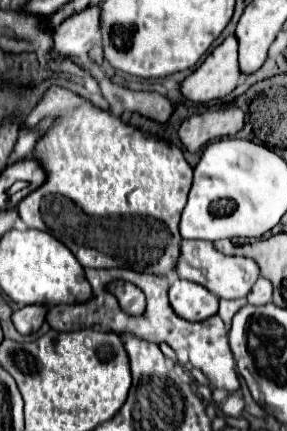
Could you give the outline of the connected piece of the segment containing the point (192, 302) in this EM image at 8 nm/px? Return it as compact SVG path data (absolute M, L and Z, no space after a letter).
M177 280L169 288L169 304L175 310L177 316L185 320L205 320L213 314L217 314L219 300L215 294L211 294L207 288L187 282L187 280Z

